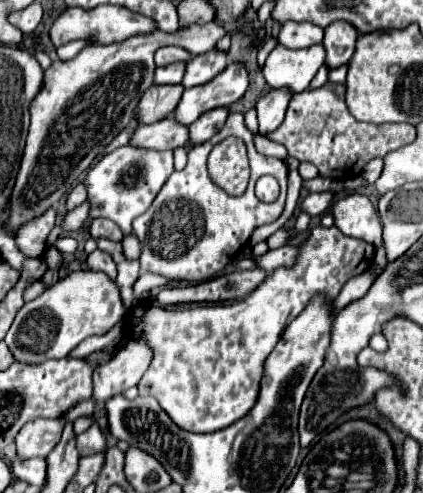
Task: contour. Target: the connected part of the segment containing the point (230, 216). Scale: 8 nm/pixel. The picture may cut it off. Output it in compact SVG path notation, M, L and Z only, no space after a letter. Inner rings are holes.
M230 114L218 134L214 134L202 146L190 148L186 168L182 172L174 172L168 178L166 186L160 190L158 198L152 202L152 206L134 220L134 234L142 244L140 268L168 278L182 278L186 282L202 282L216 276L220 270L226 268L222 266L222 258L234 260L248 244L248 238L256 226L270 224L282 214L286 200L286 182L286 164L278 158L266 158L258 154L252 142L252 134L244 126L244 116ZM228 136L238 136L244 140L252 168L248 190L238 198L228 196L224 190L212 184L206 170L206 154L210 154L210 150ZM264 174L274 176L280 184L280 196L272 204L264 204L254 196L254 184Z

